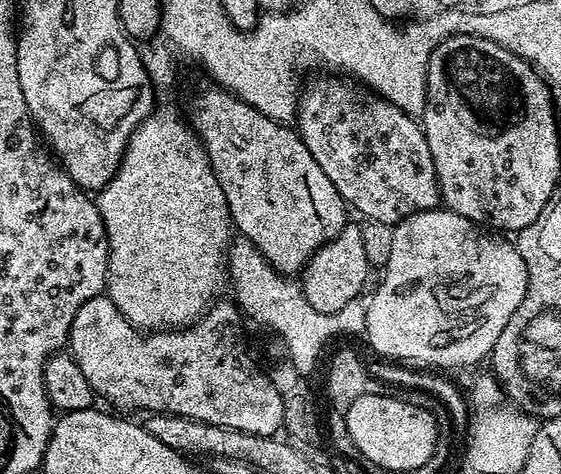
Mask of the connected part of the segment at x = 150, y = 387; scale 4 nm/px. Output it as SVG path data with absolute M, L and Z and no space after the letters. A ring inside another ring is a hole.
M101 294L95 296L90 302L86 302L86 306L82 306L82 310L78 310L78 314L74 316L72 330L68 335L68 344L70 345L72 359L80 367L82 374L86 374L86 382L90 382L93 393L99 399L101 396L102 399L109 400L116 407L113 409L119 410L121 413L136 414L132 412L144 412L143 414L151 414L153 412L164 412L167 416L185 416L190 420L206 422L210 426L222 426L255 436L275 437L284 427L284 393L279 387L276 389L275 382L260 369L260 364L256 361L251 346L248 345L248 336L244 333L244 322L246 323L246 320L240 308L231 299L228 301L220 298L205 311L203 316L179 330L152 330L145 334L119 312L118 306L114 306L114 302L107 294Z

